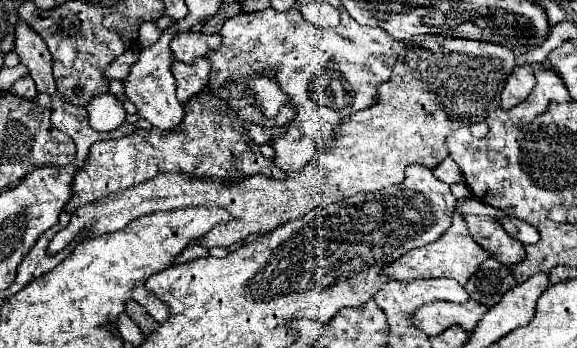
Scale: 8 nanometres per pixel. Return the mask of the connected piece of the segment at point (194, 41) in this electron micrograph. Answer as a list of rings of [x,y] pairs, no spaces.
[[[177,31],[177,35],[171,39],[169,49],[173,53],[175,61],[191,63],[197,57],[205,57],[207,51],[219,47],[221,35],[203,35],[193,31]]]

